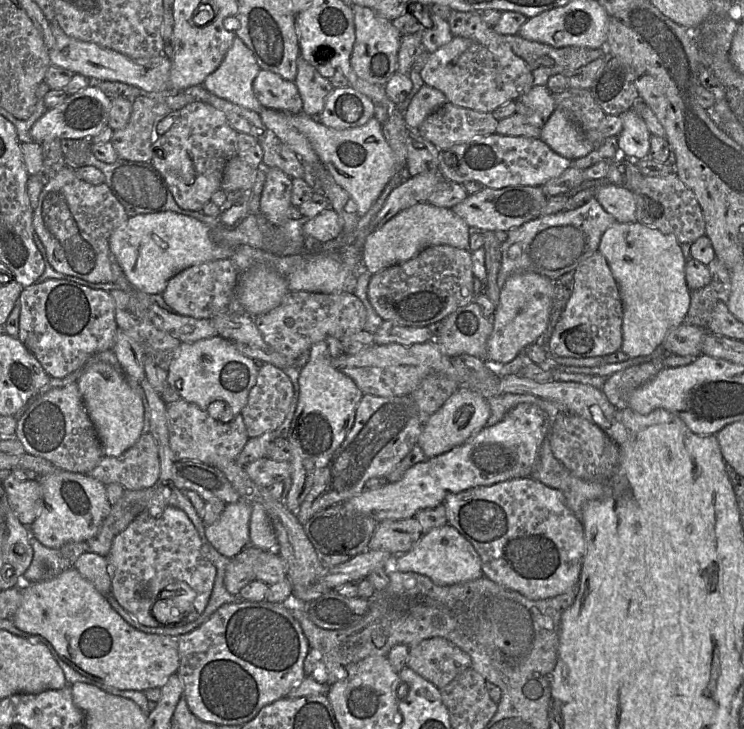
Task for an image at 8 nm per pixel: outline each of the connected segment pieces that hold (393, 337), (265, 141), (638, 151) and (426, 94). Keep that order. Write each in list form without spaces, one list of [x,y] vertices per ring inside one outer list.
[[[383,321],[374,333],[374,343],[401,344],[410,346],[433,340],[434,334],[429,327],[403,326],[394,321]]]
[[[266,131],[258,141],[263,150],[263,166],[278,168],[292,179],[304,177],[305,166],[300,157],[272,131]]]
[[[632,108],[619,117],[623,123],[622,131],[617,136],[621,155],[631,160],[649,157],[651,133],[643,119]]]
[[[424,84],[406,108],[404,119],[410,128],[418,129],[428,115],[446,102],[443,92]]]

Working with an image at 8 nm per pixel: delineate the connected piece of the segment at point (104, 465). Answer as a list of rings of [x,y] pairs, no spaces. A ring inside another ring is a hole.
[[[150,432],[142,433],[128,450],[119,456],[104,457],[88,474],[104,485],[119,484],[124,490],[152,487],[159,481],[158,448]]]

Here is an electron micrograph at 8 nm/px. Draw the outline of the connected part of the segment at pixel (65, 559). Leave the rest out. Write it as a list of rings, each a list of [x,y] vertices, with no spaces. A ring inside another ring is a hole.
[[[29,531],[28,538],[33,549],[33,558],[20,583],[35,583],[53,579],[63,571],[74,568],[74,562],[83,553],[88,553],[89,549],[87,542],[66,543],[60,549],[48,548]]]

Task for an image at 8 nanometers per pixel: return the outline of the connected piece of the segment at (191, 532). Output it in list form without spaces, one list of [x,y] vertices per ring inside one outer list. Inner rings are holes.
[[[167,507],[156,515],[148,511],[138,514],[125,530],[115,536],[106,559],[112,595],[144,626],[173,628],[186,625],[196,621],[209,602],[216,568],[196,528],[186,513],[178,508]],[[179,583],[185,583],[194,592],[190,612],[177,624],[158,622],[152,615],[153,605],[163,590]]]

